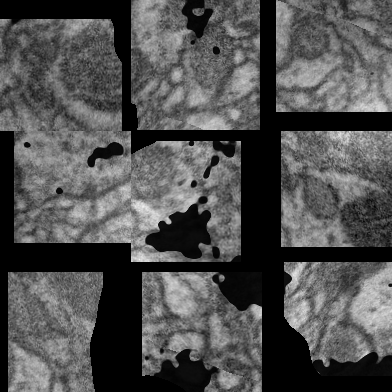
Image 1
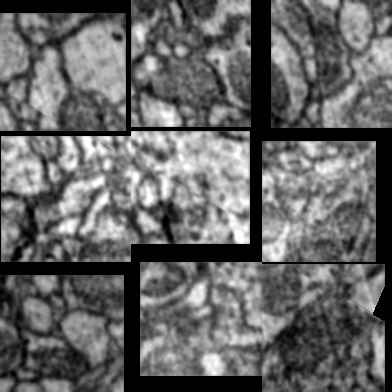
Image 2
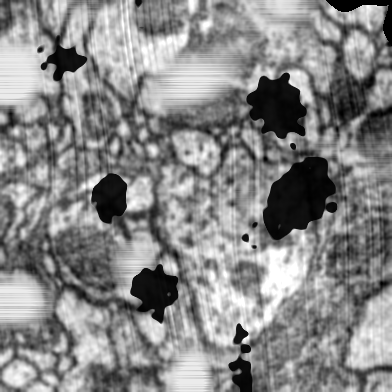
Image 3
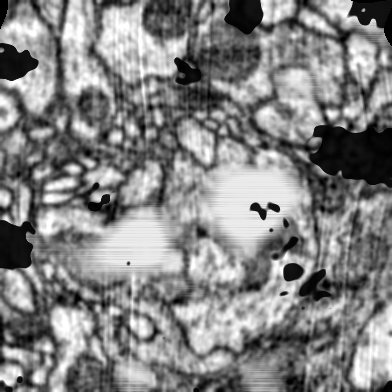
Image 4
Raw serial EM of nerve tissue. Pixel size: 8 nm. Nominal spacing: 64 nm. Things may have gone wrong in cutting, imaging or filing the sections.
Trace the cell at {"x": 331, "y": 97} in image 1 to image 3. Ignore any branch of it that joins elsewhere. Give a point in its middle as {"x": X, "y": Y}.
{"x": 35, "y": 138}

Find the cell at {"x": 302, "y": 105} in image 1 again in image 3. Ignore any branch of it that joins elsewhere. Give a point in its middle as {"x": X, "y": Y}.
{"x": 28, "y": 108}

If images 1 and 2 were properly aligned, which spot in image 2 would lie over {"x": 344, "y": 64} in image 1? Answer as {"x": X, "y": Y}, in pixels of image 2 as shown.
{"x": 86, "y": 160}

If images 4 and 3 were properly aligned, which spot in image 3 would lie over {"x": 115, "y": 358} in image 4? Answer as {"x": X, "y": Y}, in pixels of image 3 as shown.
{"x": 127, "y": 361}

